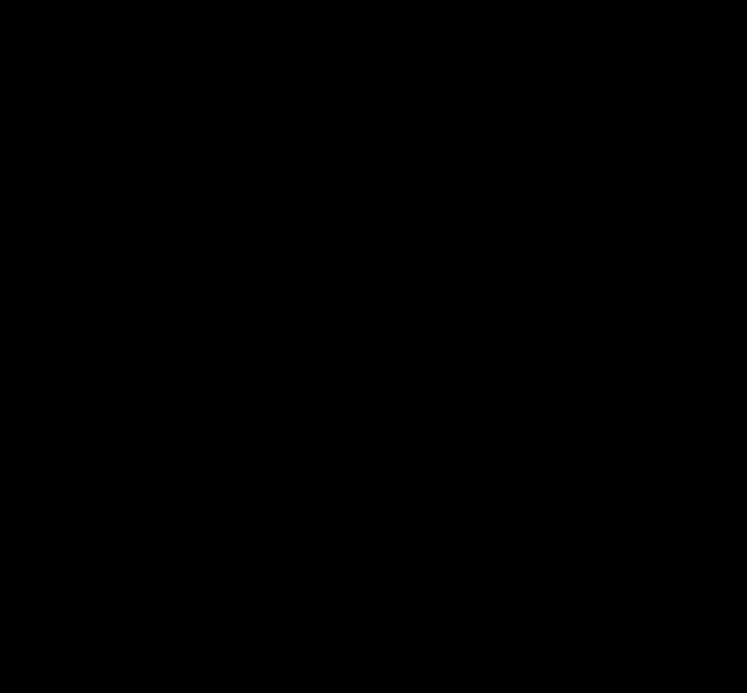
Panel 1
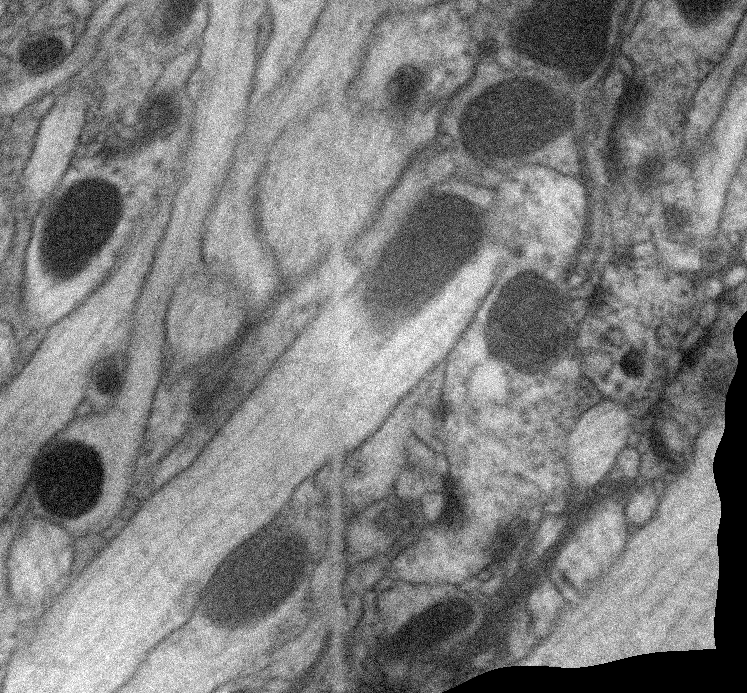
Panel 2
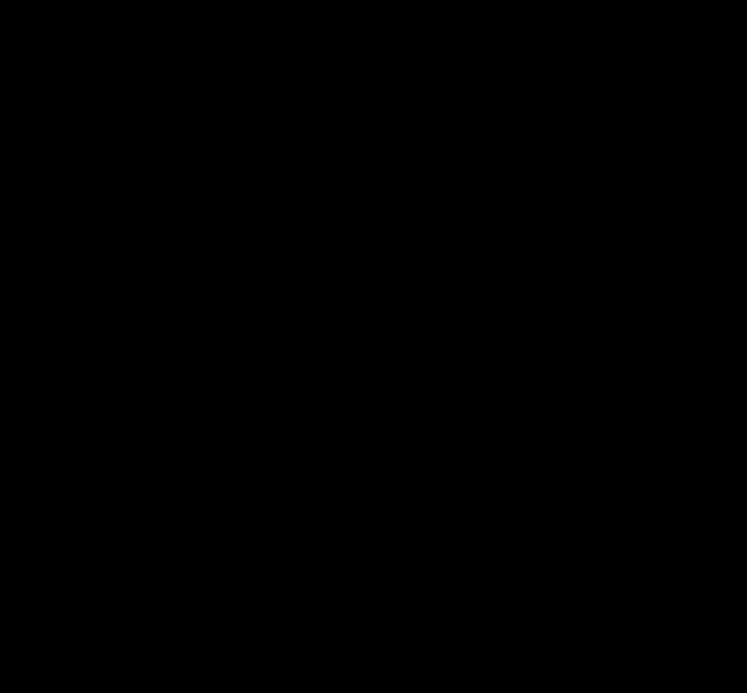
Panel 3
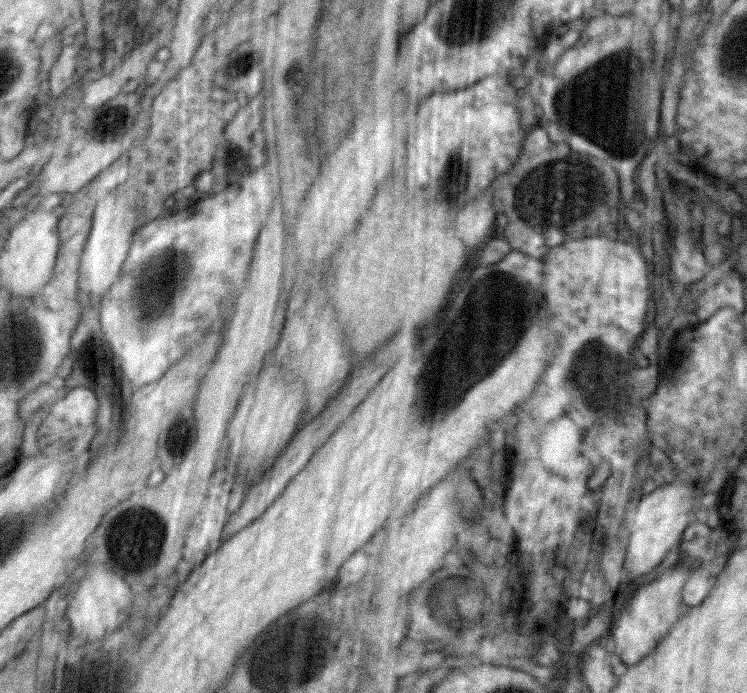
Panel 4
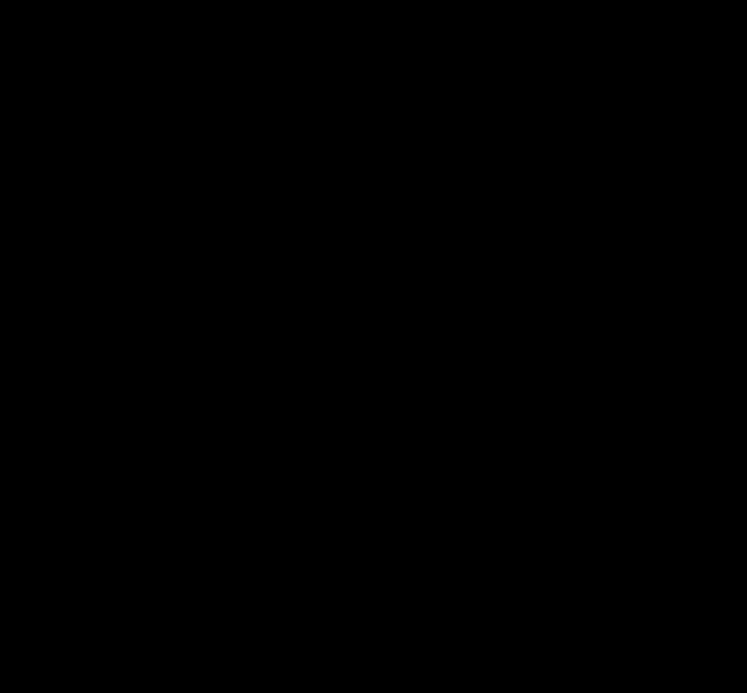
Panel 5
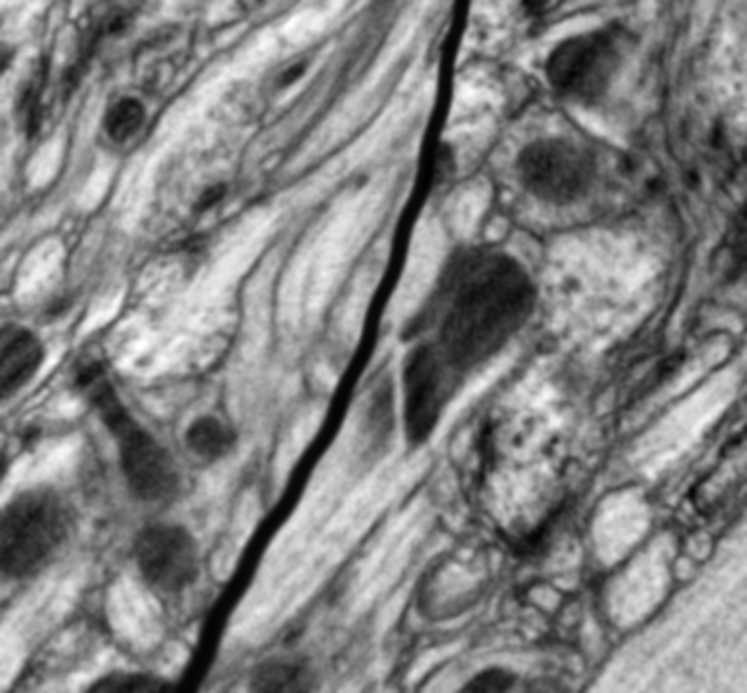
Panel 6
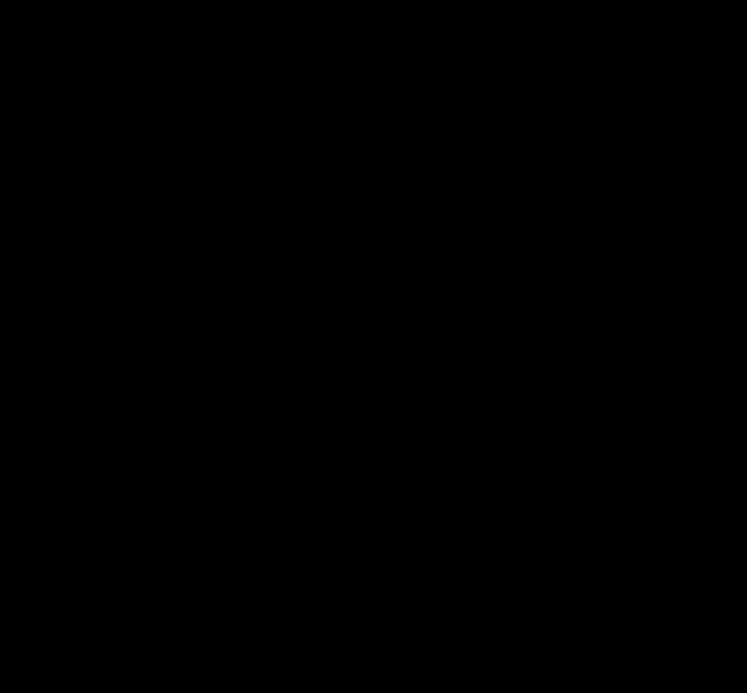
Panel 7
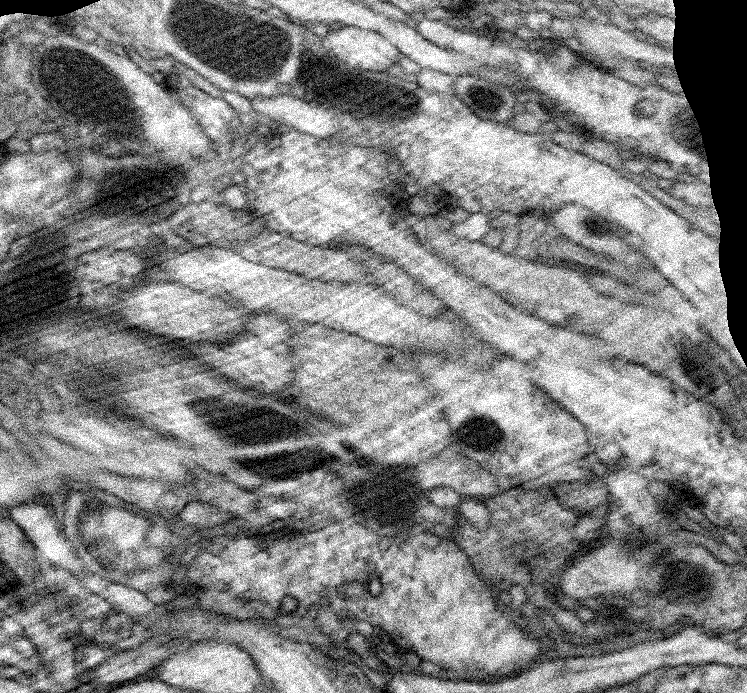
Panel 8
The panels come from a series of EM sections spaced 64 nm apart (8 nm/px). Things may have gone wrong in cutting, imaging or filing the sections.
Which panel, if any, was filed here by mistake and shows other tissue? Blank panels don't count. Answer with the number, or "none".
none

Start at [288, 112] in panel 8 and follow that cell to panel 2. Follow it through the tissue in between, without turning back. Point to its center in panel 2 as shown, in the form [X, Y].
[59, 135]

